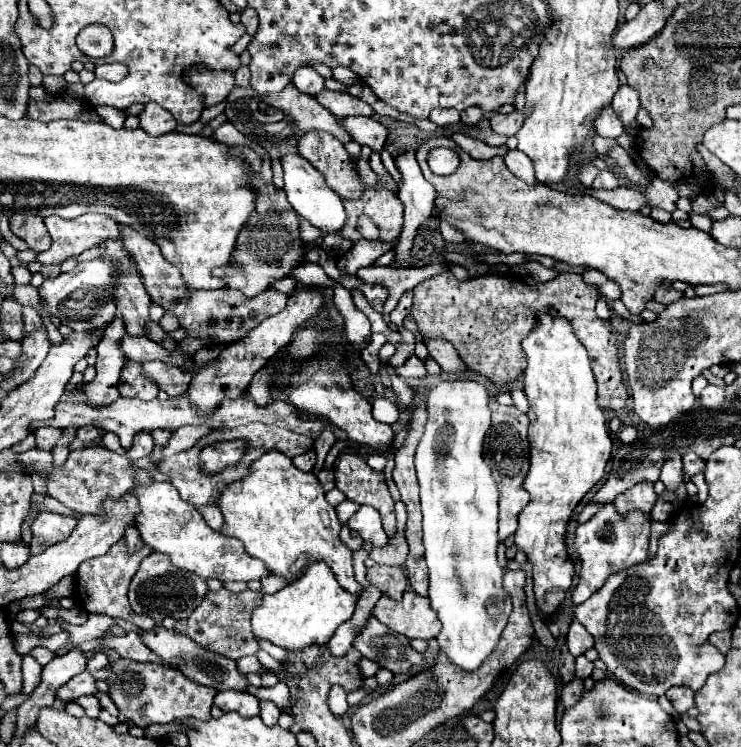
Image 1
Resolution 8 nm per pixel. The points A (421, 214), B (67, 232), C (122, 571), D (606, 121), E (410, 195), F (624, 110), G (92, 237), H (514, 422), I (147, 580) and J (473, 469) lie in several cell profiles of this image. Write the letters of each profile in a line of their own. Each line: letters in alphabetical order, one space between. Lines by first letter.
A E
B G
C
D
F
H
I
J

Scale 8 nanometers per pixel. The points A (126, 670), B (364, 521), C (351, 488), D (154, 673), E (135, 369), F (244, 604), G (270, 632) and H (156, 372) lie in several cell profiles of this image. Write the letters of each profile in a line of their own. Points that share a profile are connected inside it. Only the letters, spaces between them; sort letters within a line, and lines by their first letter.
A D
B
C
E
F
G
H

